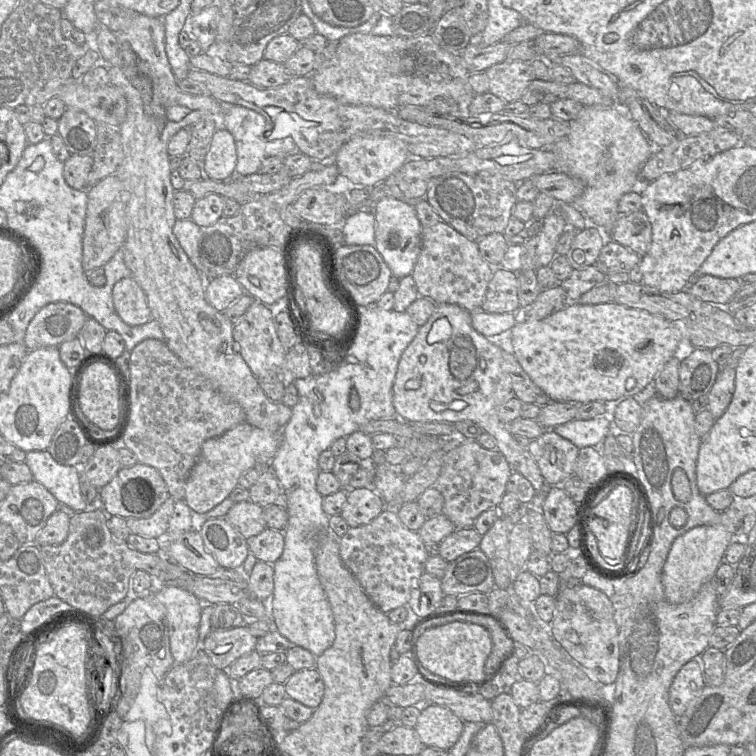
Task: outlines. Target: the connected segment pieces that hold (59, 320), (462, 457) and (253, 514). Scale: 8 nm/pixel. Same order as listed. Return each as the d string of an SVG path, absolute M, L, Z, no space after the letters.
M52 302L42 307L30 321L23 343L27 350L59 346L78 337L87 314L69 302Z
M477 441L465 442L448 447L440 475L435 482L444 497L442 513L455 525L457 530L473 527L477 517L484 511L497 508L512 470L505 456L498 450L488 450Z
M250 500L235 503L225 515L225 519L244 538L256 536L267 528L263 508Z

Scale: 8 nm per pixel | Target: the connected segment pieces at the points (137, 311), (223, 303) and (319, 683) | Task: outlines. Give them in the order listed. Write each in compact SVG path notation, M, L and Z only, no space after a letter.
M133 277L117 281L112 295L117 314L128 325L142 325L153 319L147 297Z
M225 274L205 283L205 299L216 310L223 312L237 298L246 293L234 274Z
M316 667L294 671L284 687L287 697L312 709L319 706L324 695L324 683Z

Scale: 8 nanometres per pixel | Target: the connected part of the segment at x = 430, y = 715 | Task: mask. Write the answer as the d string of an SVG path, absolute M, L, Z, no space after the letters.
M425 703L421 706L415 730L426 747L450 751L460 738L465 722L446 706Z

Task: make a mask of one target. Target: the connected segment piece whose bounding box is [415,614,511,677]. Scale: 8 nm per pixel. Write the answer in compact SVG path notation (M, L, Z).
M465 614L439 617L420 626L415 631L415 636L419 636L420 633L429 629L431 626L449 624L457 621L468 621L468 623L478 624L489 631L492 639L492 649L485 663L485 675L487 674L488 677L492 677L511 652L511 641L506 637L499 624L492 618Z

